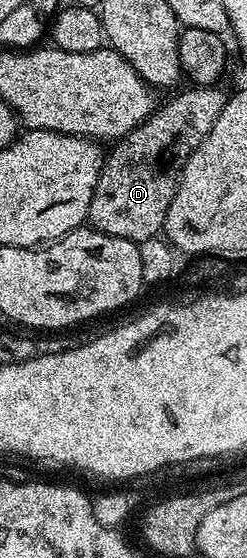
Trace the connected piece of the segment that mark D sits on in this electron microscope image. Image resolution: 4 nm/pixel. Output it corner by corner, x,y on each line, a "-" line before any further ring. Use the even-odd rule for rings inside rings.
220,85
188,89
175,95
166,106
158,105
146,122
120,139
110,154
108,151
87,215
88,225
93,229
138,244
164,231
167,208
175,200
181,170
207,132
215,128
227,97

